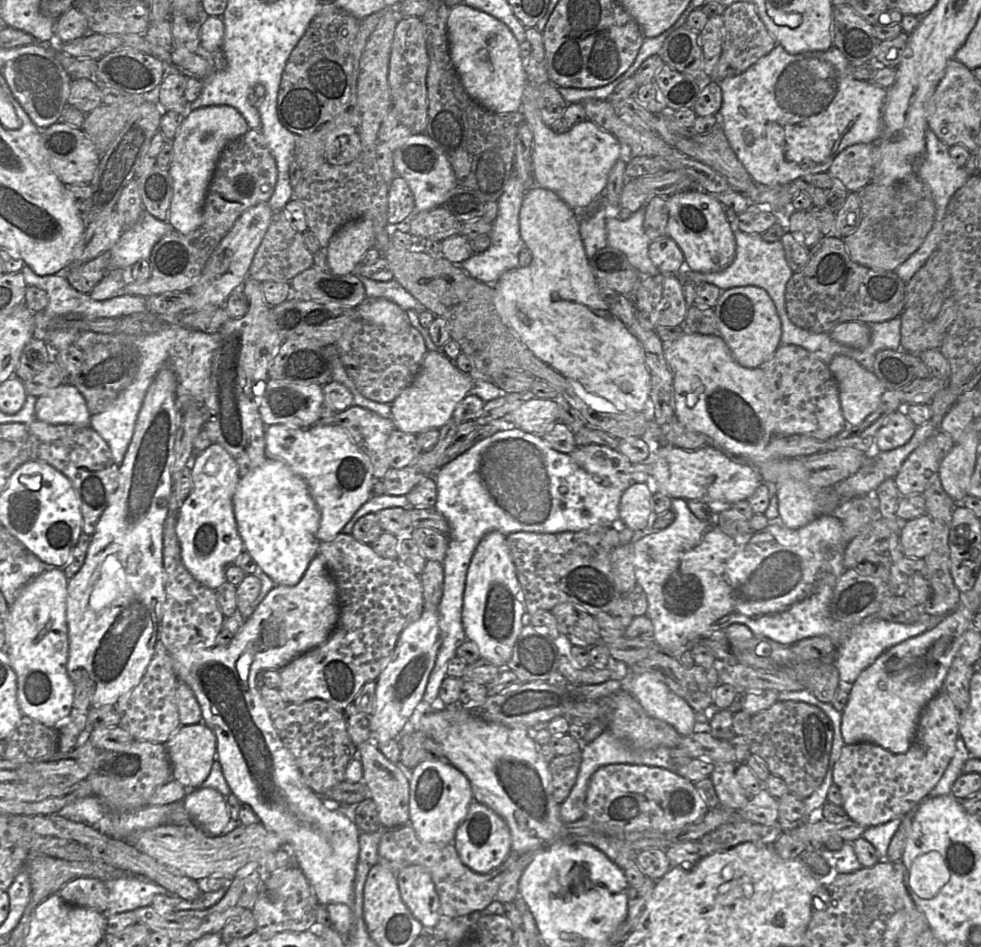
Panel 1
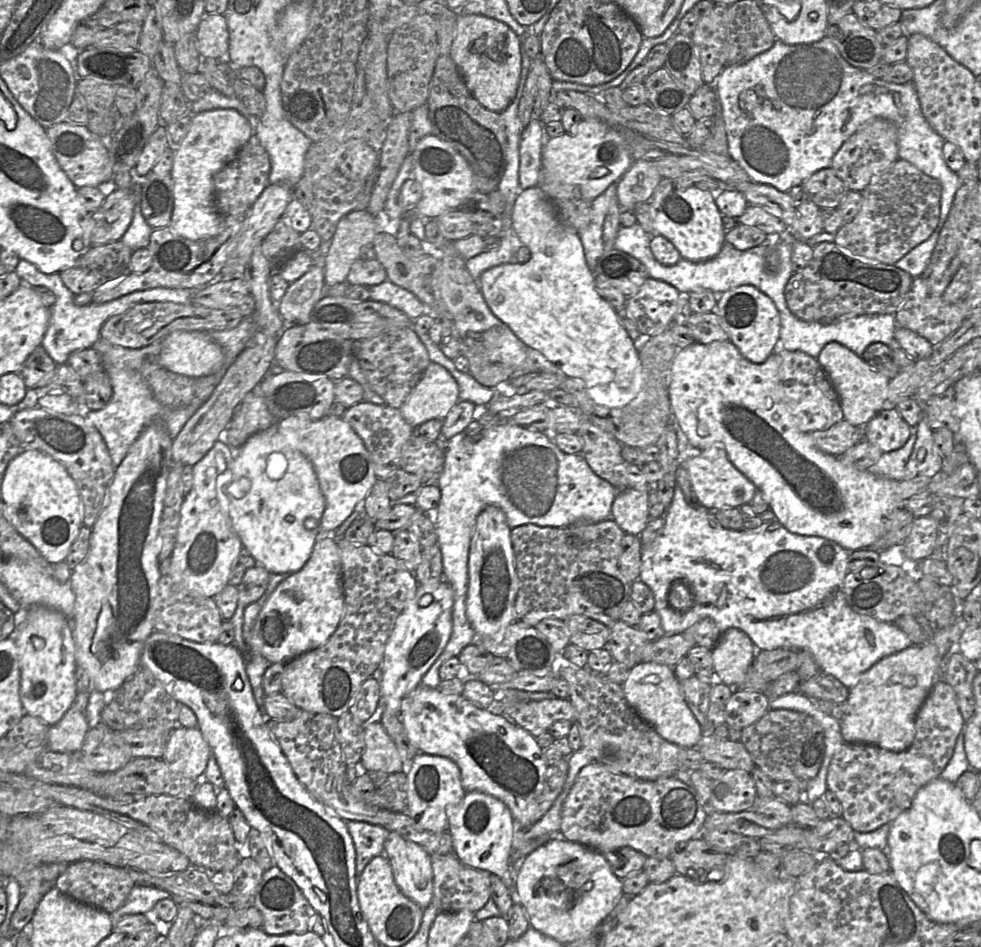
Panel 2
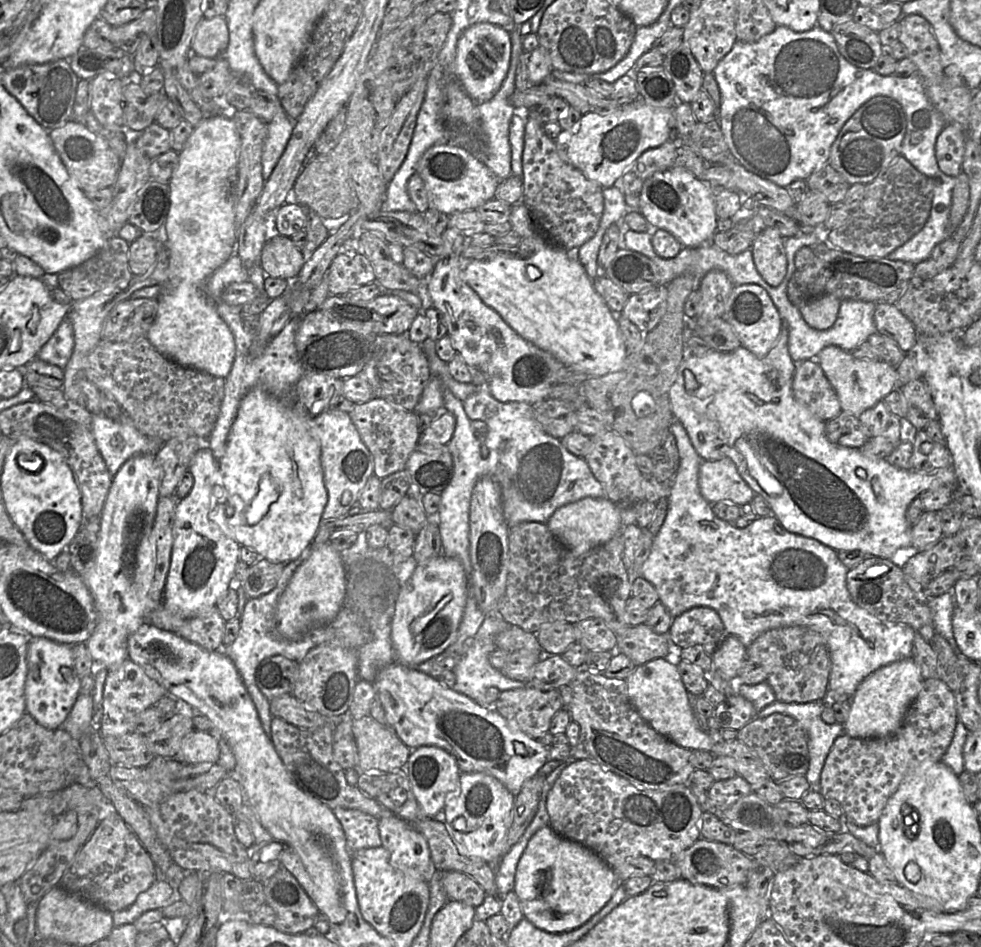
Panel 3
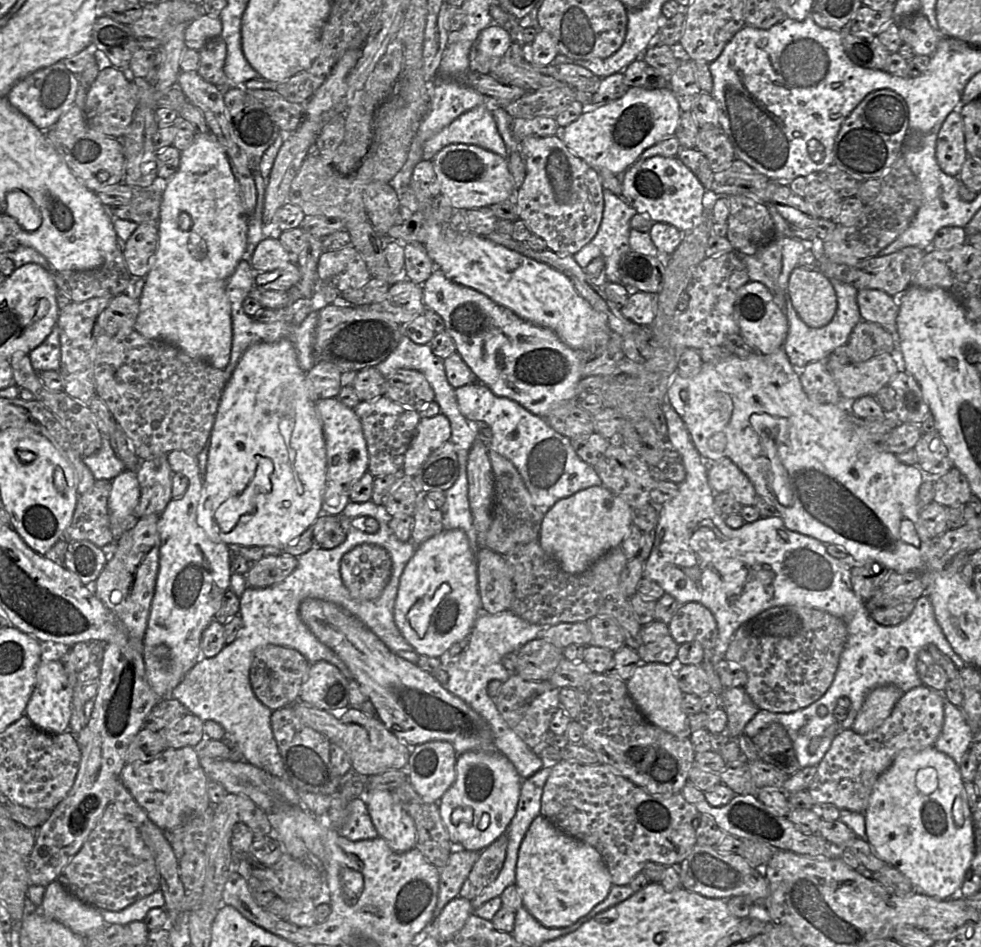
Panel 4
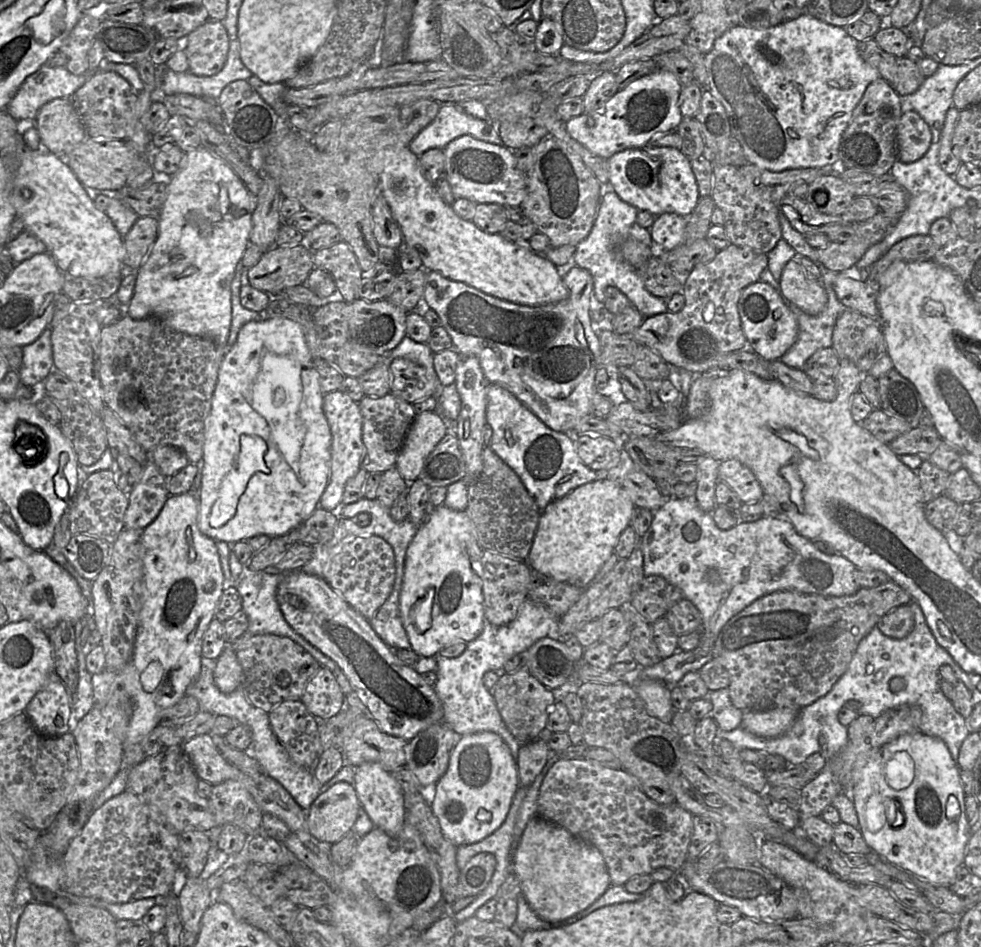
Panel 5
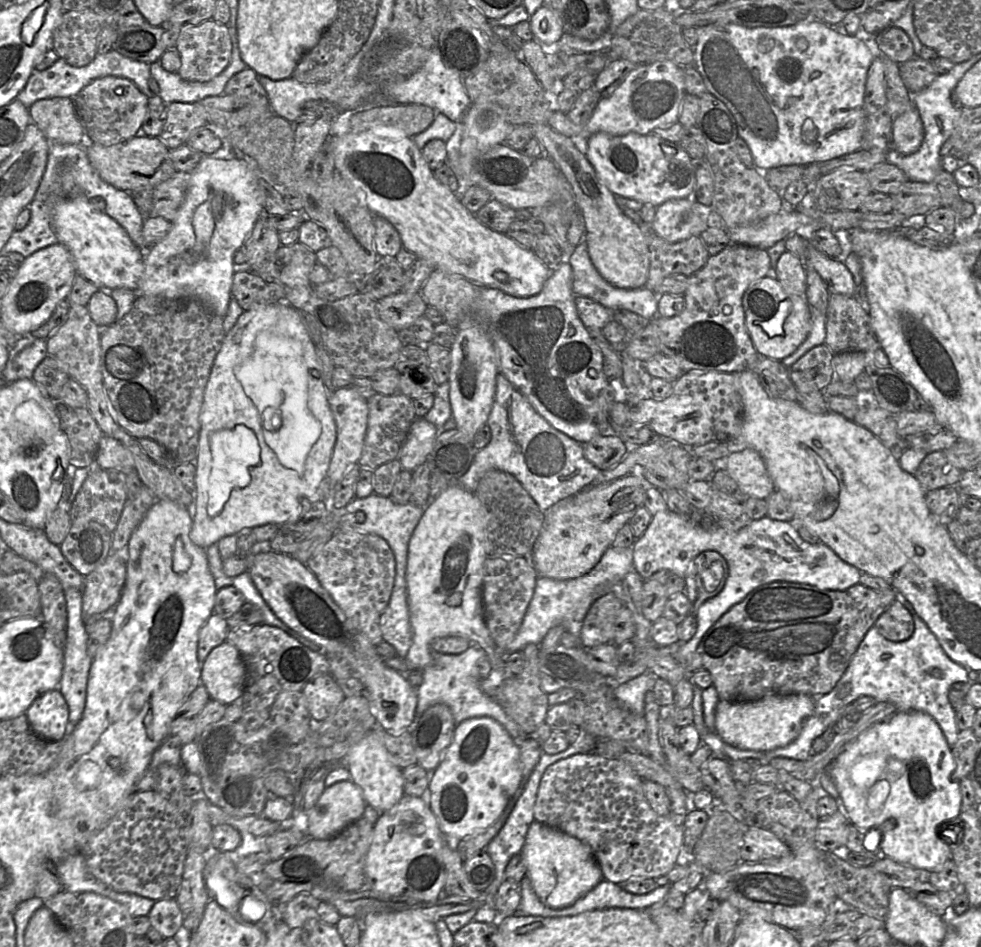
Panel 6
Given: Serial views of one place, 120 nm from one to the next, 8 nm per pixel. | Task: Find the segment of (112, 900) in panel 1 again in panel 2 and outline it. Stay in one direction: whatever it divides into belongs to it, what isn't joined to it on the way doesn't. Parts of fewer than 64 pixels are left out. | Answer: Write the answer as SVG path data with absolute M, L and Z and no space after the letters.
M134 886L130 891L125 903L110 914L113 926L124 916L131 914L150 915L155 904L163 899L169 899L171 895L157 888L149 886Z

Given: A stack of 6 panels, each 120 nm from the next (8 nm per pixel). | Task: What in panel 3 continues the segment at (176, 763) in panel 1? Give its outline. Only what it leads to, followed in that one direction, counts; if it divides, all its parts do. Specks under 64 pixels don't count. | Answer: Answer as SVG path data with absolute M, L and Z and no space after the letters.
M194 729L182 740L177 758L186 764L213 764L217 763L219 755L217 738L209 732Z

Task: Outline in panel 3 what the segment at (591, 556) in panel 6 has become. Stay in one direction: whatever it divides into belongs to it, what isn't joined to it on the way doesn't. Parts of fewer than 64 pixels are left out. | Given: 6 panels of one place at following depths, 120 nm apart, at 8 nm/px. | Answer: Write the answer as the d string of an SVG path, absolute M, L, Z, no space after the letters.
M585 497L558 508L549 518L546 526L555 538L575 556L583 555L612 539L623 529L620 506L608 498Z

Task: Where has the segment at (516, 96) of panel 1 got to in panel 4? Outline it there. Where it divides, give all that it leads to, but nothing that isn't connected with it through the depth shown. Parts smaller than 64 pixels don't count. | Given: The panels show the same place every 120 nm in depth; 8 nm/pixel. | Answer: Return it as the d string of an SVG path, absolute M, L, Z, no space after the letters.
M492 24L485 28L469 54L469 69L489 74L511 47L509 33L501 26Z

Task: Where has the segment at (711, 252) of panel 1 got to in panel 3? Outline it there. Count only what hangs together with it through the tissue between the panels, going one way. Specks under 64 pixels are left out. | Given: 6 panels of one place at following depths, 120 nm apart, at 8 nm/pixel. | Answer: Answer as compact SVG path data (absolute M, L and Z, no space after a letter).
M671 167L648 178L640 197L640 213L649 224L671 233L683 247L697 248L712 242L717 232L715 196L692 173Z

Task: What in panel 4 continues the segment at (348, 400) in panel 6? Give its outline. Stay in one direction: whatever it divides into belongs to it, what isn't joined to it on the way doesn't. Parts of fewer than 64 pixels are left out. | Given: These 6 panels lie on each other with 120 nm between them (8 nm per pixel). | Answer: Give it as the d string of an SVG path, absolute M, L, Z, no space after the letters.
M327 398L316 401L316 410L322 422L327 451L327 474L320 515L341 515L350 502L352 486L368 471L367 444L354 409L337 398Z

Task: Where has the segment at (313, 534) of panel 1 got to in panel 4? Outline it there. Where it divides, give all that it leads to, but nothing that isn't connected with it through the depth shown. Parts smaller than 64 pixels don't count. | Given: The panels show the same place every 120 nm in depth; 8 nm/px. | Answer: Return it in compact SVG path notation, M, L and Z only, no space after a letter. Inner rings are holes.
M284 338L274 343L260 342L260 343L251 345L249 348L247 348L244 351L244 353L240 357L234 371L232 372L231 377L226 382L226 385L223 389L223 392L219 401L217 413L215 415L214 424L209 437L209 448L208 448L206 472L205 472L205 475L203 476L201 497L197 507L197 522L199 526L204 529L206 534L213 541L216 541L216 542L223 541L229 546L259 546L264 548L265 555L266 554L281 554L280 551L284 547L286 547L294 539L298 538L320 516L320 512L322 509L321 508L322 502L323 502L323 494L325 492L326 474L327 474L327 451L326 451L326 440L325 440L325 436L323 432L322 422L316 410L316 402L310 398L310 394L307 388L307 373L305 373L299 366L297 353L293 343L289 339ZM298 484L301 484L303 488L303 493L301 494L299 494L297 491Z

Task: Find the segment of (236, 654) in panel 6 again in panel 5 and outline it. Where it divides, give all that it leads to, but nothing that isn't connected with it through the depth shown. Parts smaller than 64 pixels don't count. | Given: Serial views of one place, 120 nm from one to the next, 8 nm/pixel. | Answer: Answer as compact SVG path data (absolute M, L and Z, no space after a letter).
M226 645L216 659L213 677L223 693L231 693L243 685L243 670L232 646Z

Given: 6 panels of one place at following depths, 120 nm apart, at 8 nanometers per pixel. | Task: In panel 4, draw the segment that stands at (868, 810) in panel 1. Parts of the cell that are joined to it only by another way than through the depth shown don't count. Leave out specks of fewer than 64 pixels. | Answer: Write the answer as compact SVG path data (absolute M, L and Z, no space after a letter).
M925 685L915 687L903 694L891 714L871 732L858 734L850 728L838 733L817 765L816 774L807 788L815 808L832 803L840 810L864 814L877 779L901 751L934 746L944 723L943 695L944 691Z

